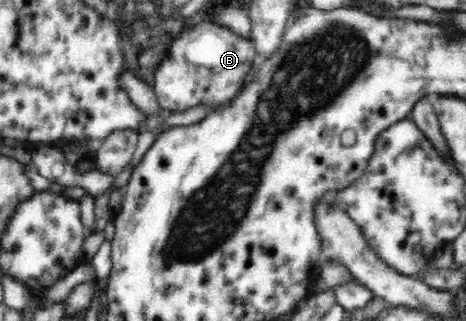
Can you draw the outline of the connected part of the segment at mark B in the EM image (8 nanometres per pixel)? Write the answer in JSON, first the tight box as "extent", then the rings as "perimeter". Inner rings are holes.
{"extent":[152,20,256,112],"perimeter":[[[203,20],[194,30],[184,30],[167,49],[165,56],[161,58],[155,71],[154,83],[152,86],[158,104],[163,110],[172,112],[185,111],[191,107],[202,105],[212,110],[219,105],[228,103],[238,95],[246,83],[246,77],[253,65],[253,58],[256,55],[254,43],[231,32],[231,29],[219,26],[215,22]]]}

